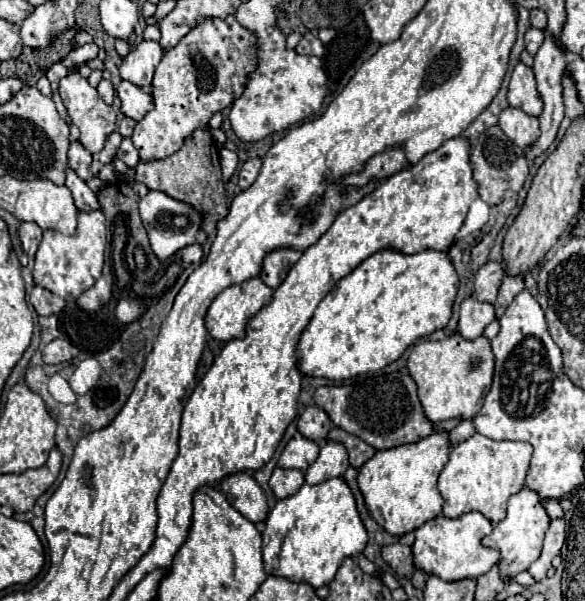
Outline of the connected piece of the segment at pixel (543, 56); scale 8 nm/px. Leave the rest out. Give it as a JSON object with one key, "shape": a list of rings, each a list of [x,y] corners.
{"shape":[[[545,31],[545,35],[547,35],[545,43],[537,51],[535,65],[533,65],[533,73],[537,77],[537,89],[539,89],[543,103],[545,103],[545,109],[539,117],[541,137],[537,139],[537,143],[533,147],[525,149],[527,159],[535,159],[555,141],[557,129],[565,117],[563,115],[563,95],[561,95],[561,91],[563,91],[561,77],[565,71],[565,55],[555,45],[549,31]]]}

